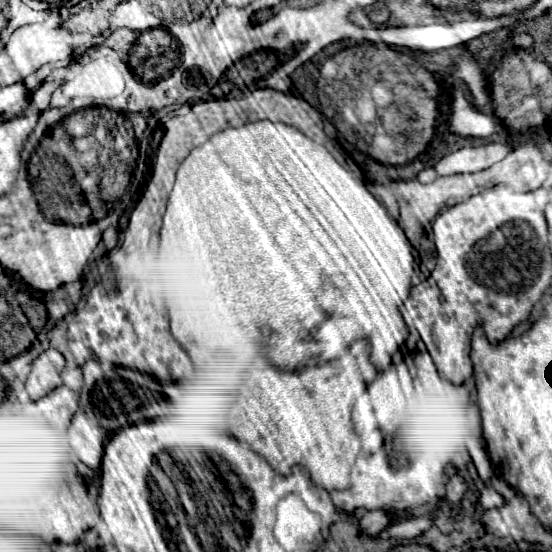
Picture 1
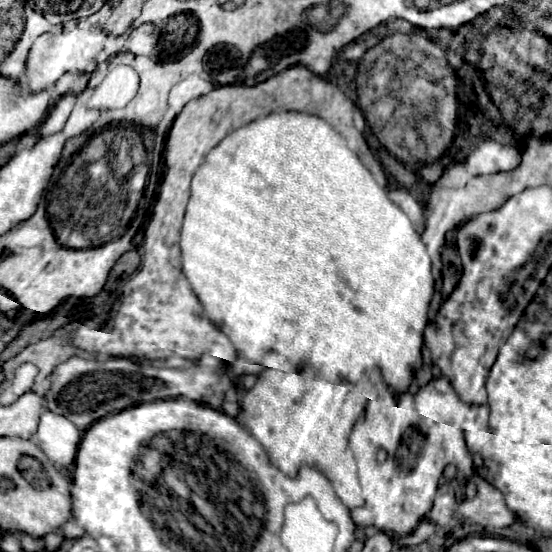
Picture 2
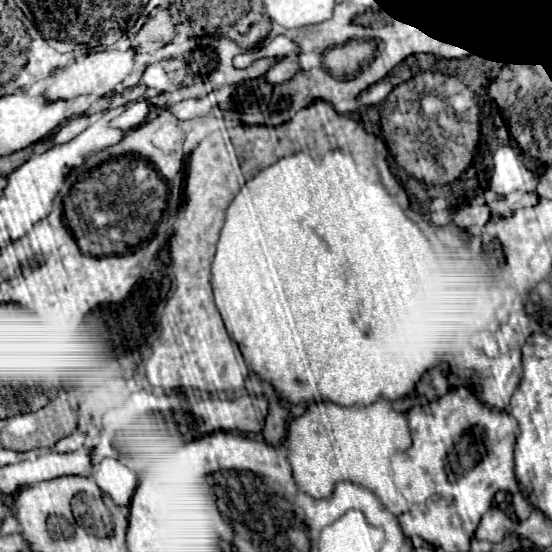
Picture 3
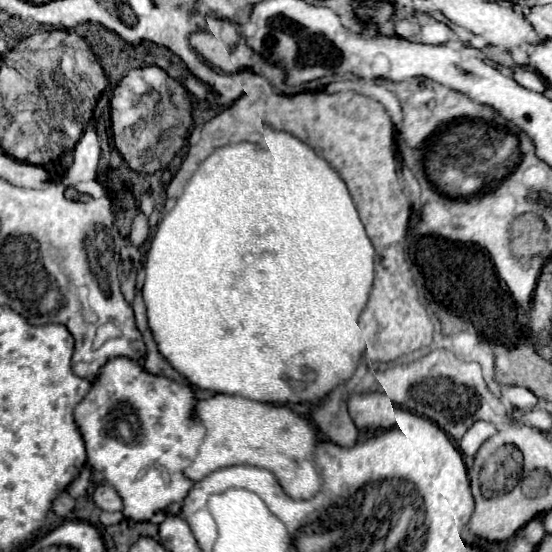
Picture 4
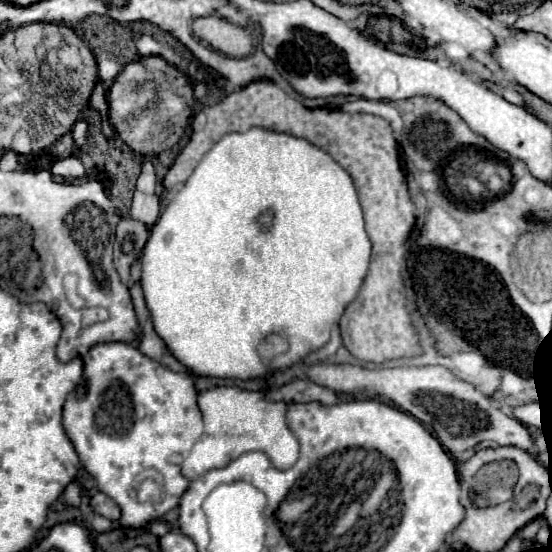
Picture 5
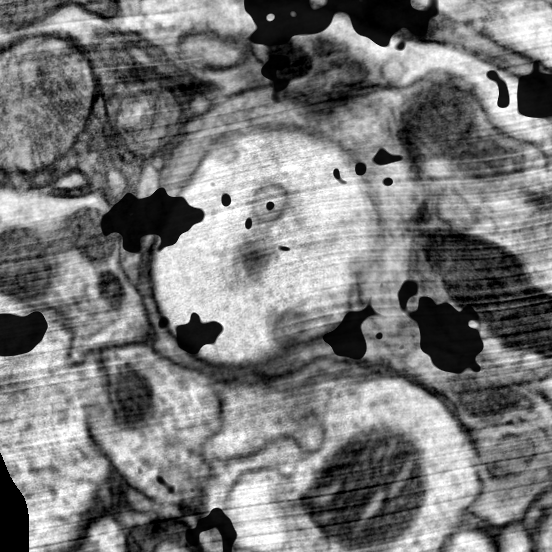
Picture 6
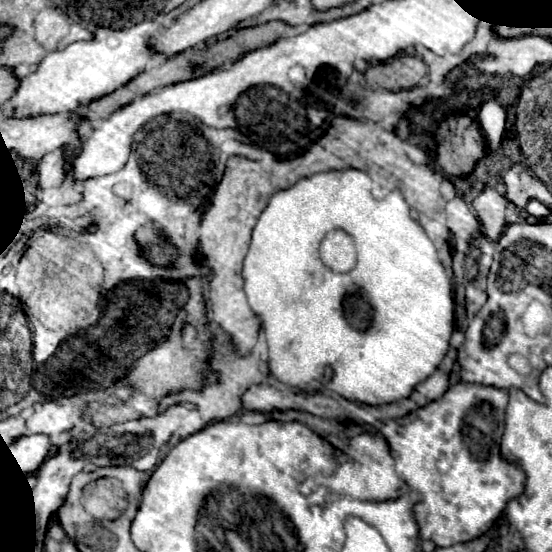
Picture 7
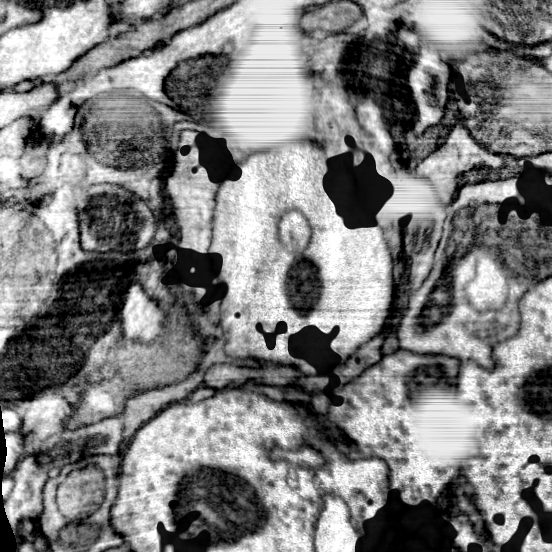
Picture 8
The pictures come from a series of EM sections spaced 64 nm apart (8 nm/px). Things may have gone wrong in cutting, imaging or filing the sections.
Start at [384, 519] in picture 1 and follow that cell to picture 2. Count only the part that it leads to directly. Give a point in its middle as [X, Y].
[376, 550]

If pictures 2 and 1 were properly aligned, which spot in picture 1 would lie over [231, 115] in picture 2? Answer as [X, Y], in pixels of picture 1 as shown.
[212, 124]

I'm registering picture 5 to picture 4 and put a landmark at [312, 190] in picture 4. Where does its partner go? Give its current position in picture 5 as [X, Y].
[325, 186]

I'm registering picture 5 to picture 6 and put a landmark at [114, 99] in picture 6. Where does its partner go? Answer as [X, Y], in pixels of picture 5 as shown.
[114, 88]

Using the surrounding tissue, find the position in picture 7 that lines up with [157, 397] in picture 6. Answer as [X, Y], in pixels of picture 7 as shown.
[453, 438]

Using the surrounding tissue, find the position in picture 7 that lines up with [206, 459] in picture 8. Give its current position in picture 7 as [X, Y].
[239, 488]

